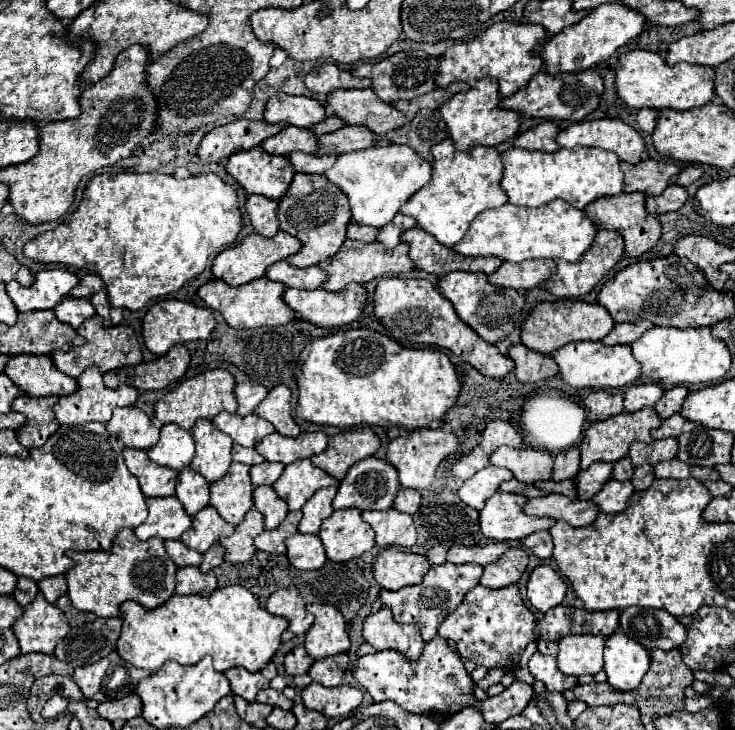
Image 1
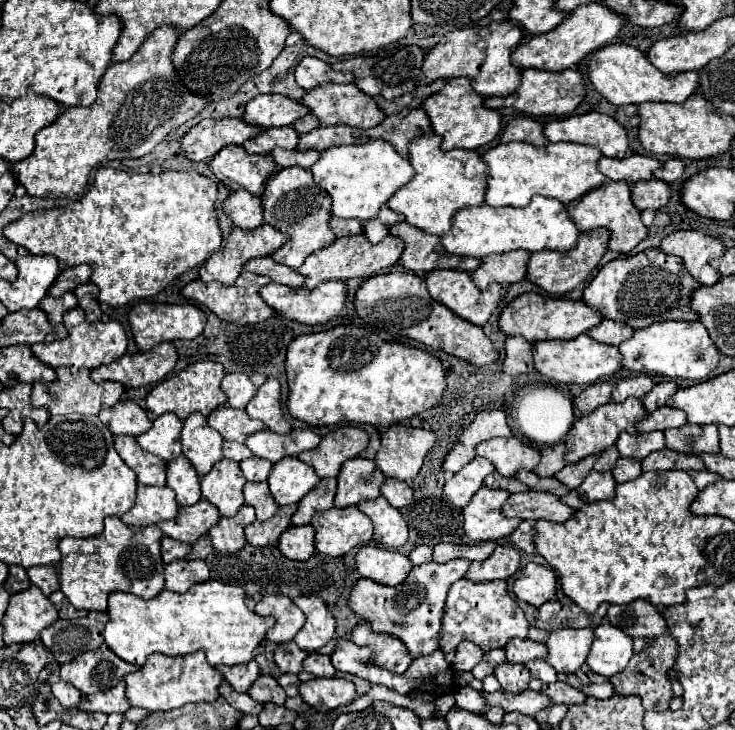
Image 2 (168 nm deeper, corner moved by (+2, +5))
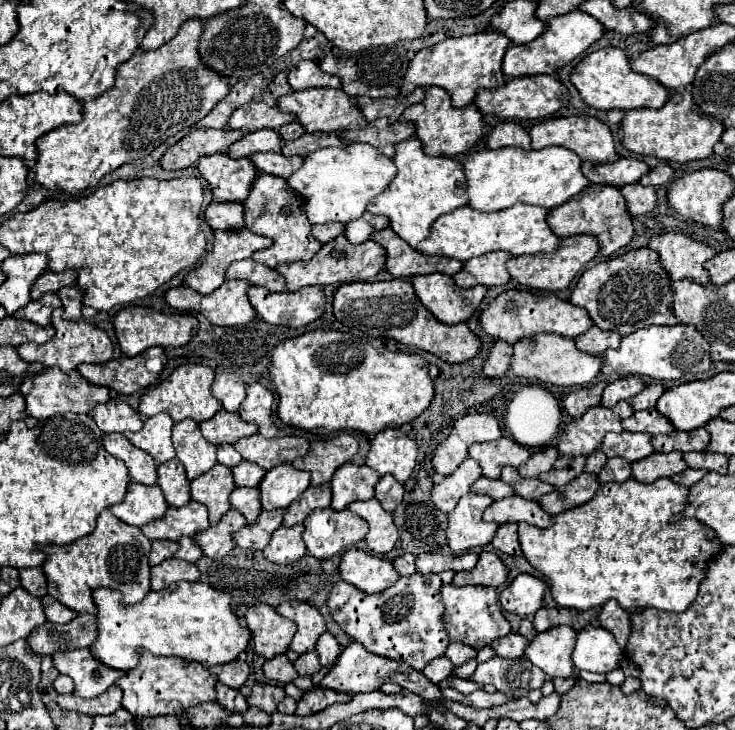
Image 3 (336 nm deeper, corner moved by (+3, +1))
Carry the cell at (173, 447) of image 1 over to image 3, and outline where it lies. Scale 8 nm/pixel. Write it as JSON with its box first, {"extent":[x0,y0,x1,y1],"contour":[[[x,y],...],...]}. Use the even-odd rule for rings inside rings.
{"extent":[125,412,175,464],"contour":[[[159,412],[147,418],[139,432],[125,432],[125,436],[133,442],[133,446],[151,454],[157,464],[163,464],[175,458],[175,448],[171,444],[171,428],[171,416],[167,412]]]}

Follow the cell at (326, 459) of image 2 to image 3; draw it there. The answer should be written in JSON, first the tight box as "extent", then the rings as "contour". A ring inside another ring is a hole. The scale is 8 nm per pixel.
{"extent":[293,434,357,486],"contour":[[[339,434],[329,440],[317,440],[311,444],[305,458],[297,458],[293,466],[311,474],[311,484],[319,486],[331,480],[335,470],[349,462],[357,454],[357,440],[351,434]]]}

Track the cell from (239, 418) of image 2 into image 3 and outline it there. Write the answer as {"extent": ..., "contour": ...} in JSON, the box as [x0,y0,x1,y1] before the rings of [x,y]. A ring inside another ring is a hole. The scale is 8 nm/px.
{"extent":[199,410,257,446],"contour":[[[219,410],[211,420],[205,420],[199,424],[201,434],[205,436],[205,440],[209,440],[211,444],[219,446],[219,444],[235,444],[239,438],[255,434],[257,432],[257,424],[253,422],[245,422],[237,412],[225,412]]]}

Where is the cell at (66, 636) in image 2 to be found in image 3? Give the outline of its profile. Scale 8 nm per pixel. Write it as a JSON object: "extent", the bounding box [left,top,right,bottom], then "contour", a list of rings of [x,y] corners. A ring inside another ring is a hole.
{"extent":[29,614,97,654],"contour":[[[77,614],[77,618],[69,624],[53,624],[45,622],[37,626],[29,638],[29,648],[39,654],[53,654],[53,652],[65,652],[75,648],[89,648],[97,636],[97,618],[95,614]]]}

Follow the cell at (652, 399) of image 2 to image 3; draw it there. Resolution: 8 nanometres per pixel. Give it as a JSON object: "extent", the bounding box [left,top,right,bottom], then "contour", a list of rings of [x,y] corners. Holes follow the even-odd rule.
{"extent":[631,384,665,410],"contour":[[[649,384],[645,386],[637,396],[633,396],[631,400],[631,408],[633,410],[645,410],[655,406],[655,402],[661,398],[661,394],[665,392],[665,388],[661,384]]]}

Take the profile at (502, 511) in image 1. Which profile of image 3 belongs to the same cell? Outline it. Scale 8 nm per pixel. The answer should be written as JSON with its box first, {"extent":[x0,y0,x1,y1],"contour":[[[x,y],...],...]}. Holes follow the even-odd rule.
{"extent":[447,494,499,552],"contour":[[[465,494],[453,512],[447,514],[447,544],[453,552],[467,552],[489,544],[499,524],[483,522],[481,516],[493,500],[481,494]]]}

